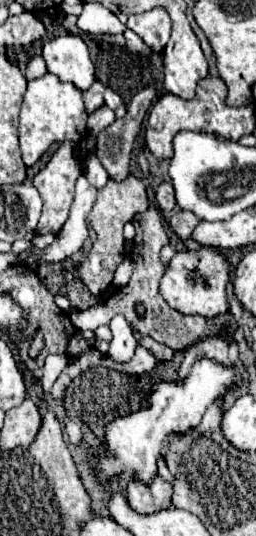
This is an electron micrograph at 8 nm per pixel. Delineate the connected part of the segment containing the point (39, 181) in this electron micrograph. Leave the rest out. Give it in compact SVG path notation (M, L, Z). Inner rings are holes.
M61 143L57 153L51 157L51 161L33 177L33 185L39 191L43 199L43 215L37 225L37 233L47 235L47 233L61 233L67 217L69 217L69 207L73 203L73 193L75 193L75 181L83 171L83 159L79 153L79 147L75 143Z

